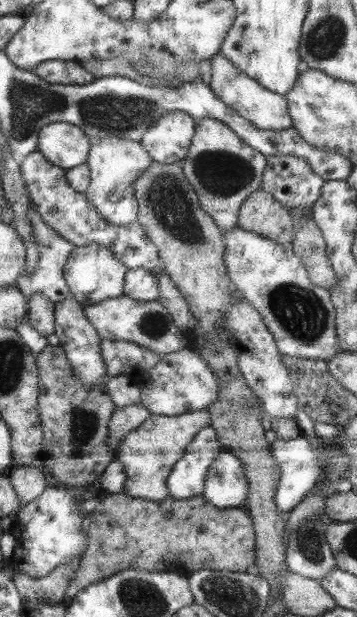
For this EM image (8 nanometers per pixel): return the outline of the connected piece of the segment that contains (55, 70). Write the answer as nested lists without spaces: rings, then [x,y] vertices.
[[[48,60],[41,62],[33,71],[51,85],[86,85],[96,80],[81,63],[72,60]]]

